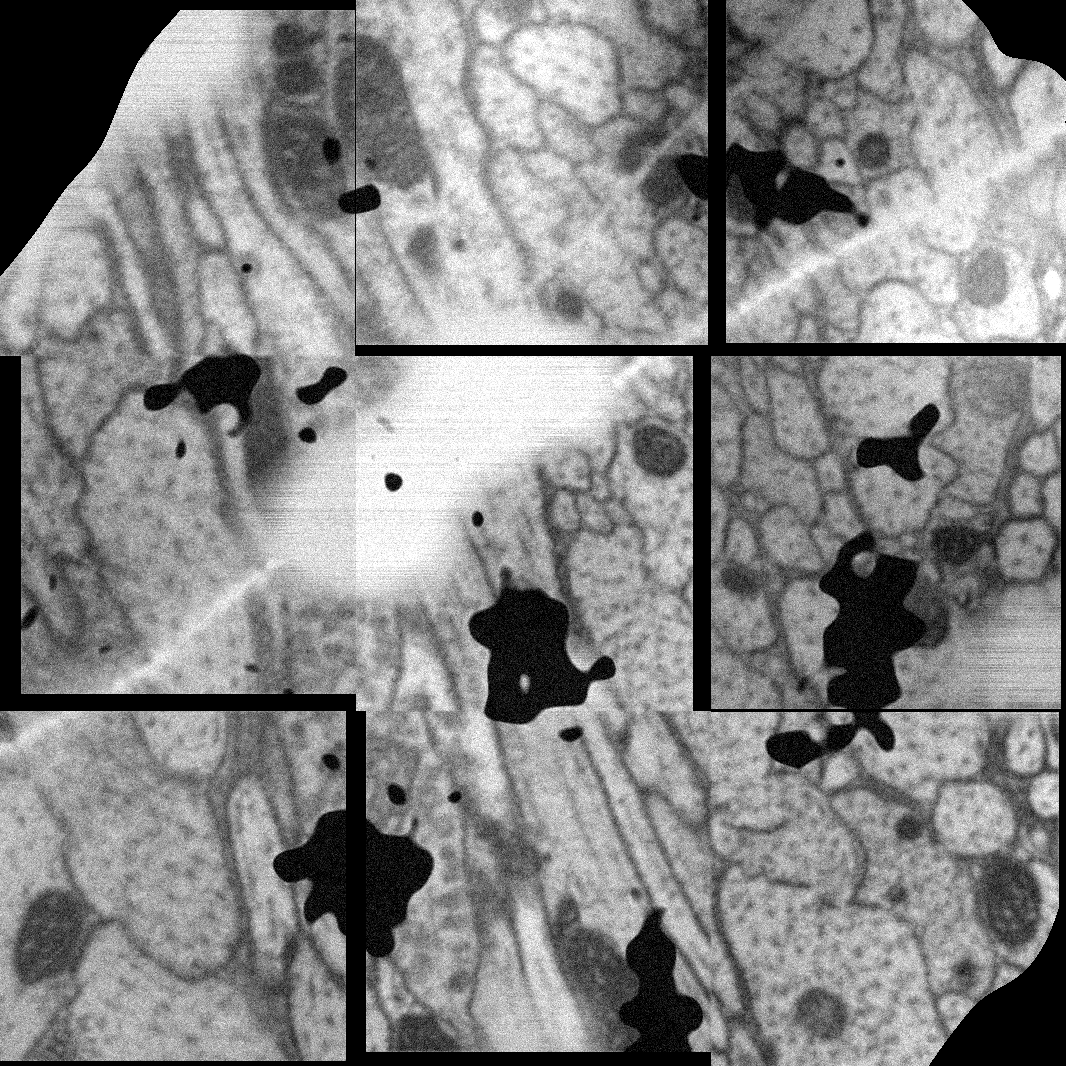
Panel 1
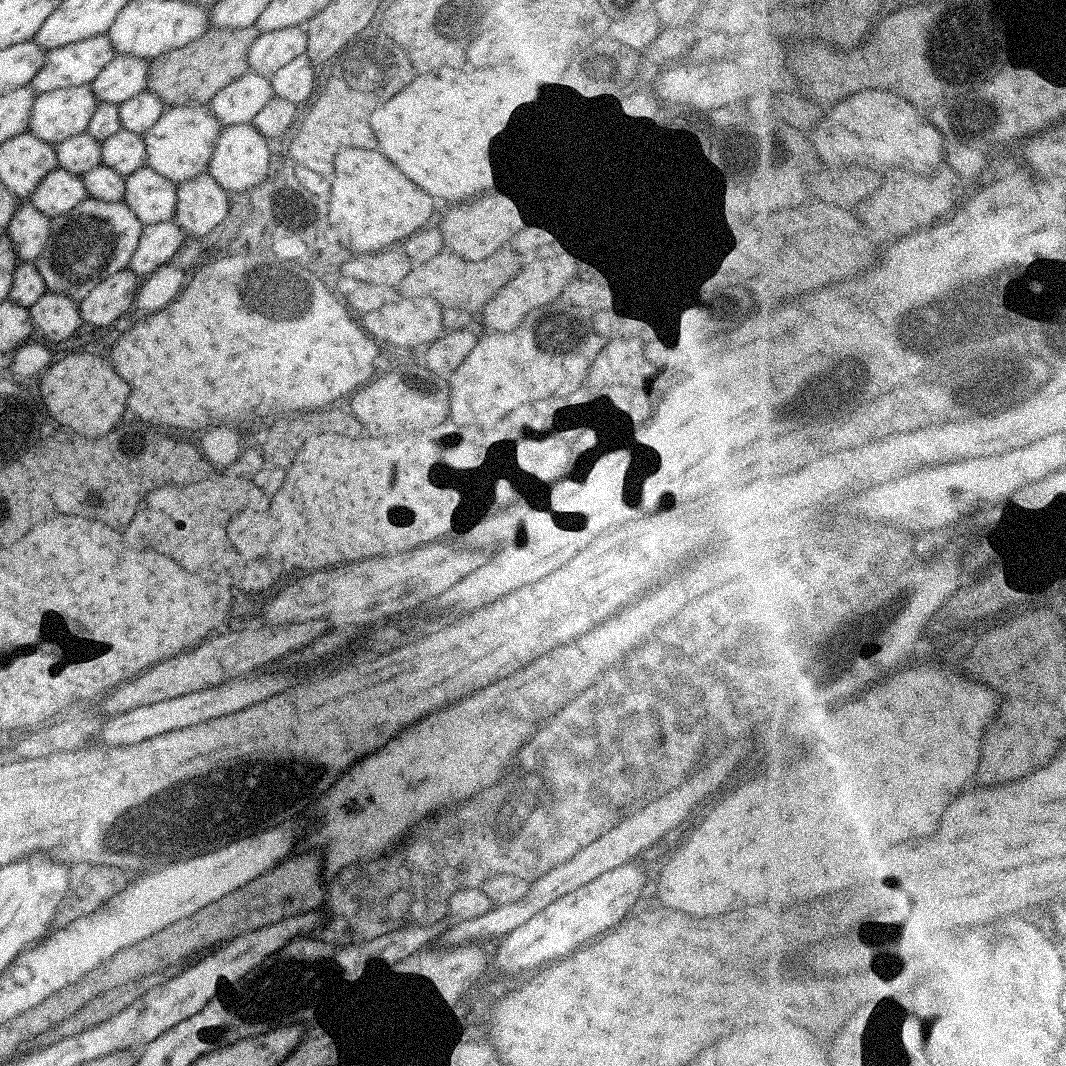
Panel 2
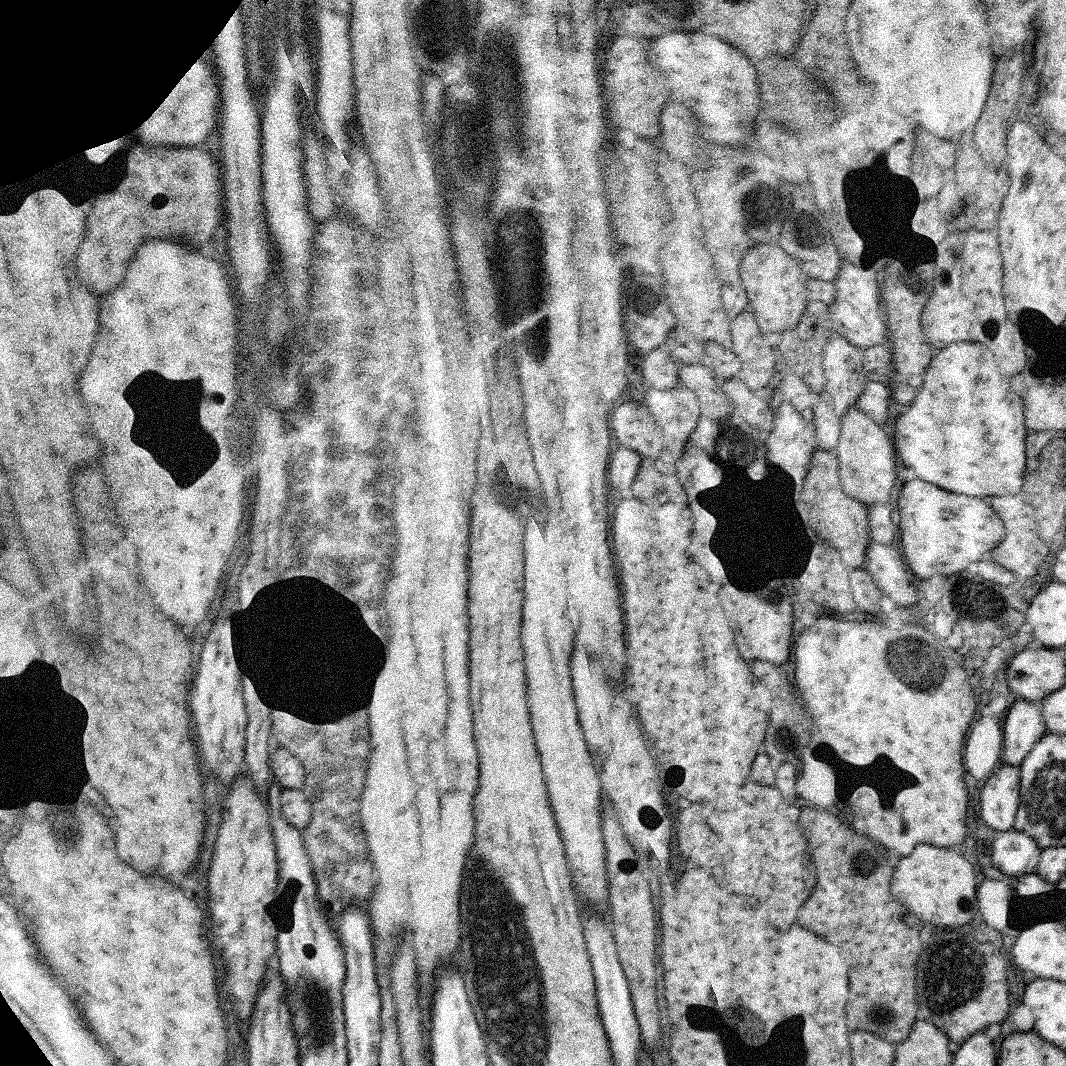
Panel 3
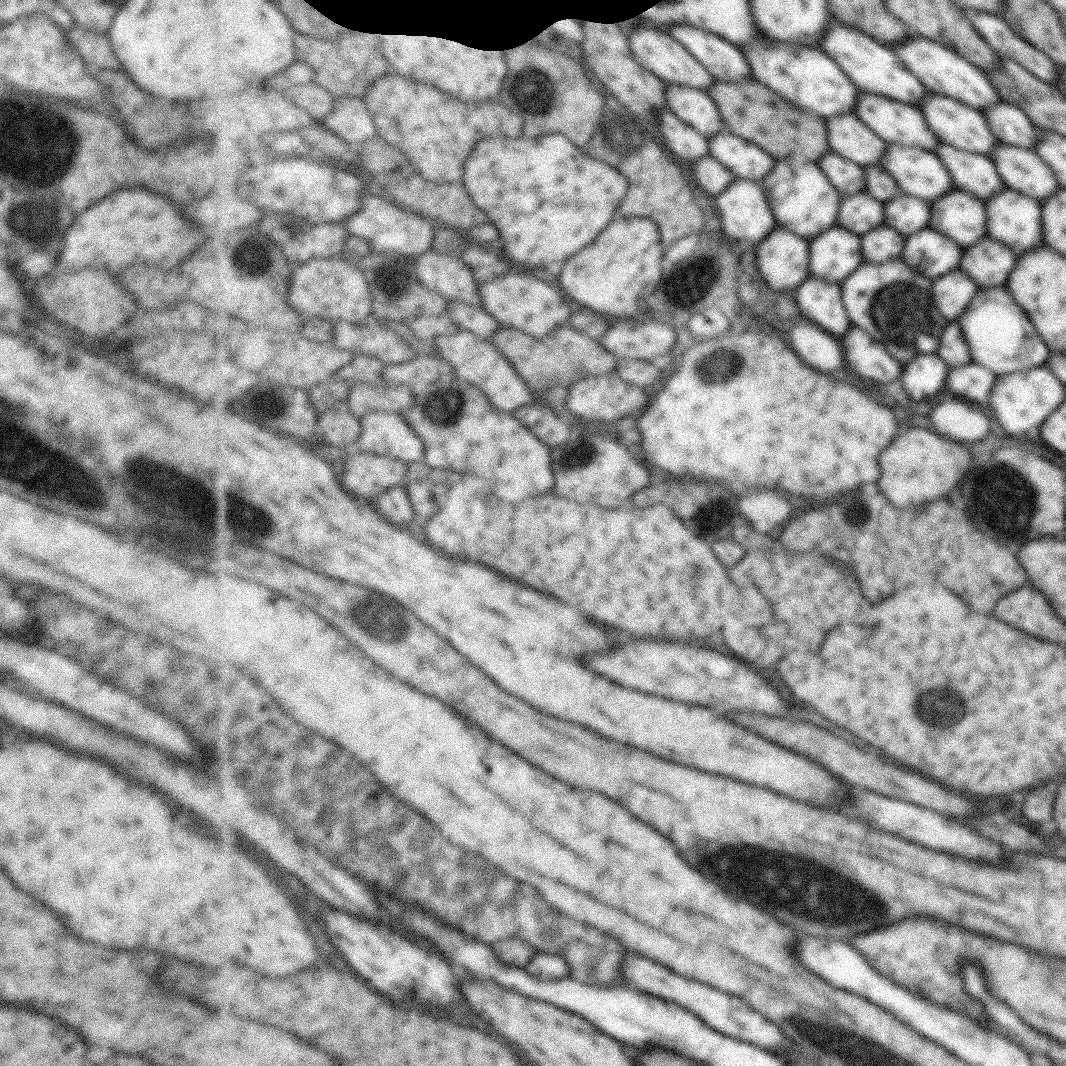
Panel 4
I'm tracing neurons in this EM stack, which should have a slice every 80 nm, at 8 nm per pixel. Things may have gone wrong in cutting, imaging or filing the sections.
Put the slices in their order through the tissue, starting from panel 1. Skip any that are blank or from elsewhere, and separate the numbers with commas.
1, 2, 3, 4

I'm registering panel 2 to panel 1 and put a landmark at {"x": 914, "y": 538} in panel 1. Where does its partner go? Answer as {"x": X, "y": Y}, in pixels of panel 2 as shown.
{"x": 322, "y": 233}

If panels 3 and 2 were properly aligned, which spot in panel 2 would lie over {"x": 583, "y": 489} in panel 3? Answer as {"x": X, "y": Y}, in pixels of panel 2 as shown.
{"x": 604, "y": 481}

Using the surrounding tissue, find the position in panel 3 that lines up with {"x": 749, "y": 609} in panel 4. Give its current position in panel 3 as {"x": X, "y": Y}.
{"x": 726, "y": 820}

